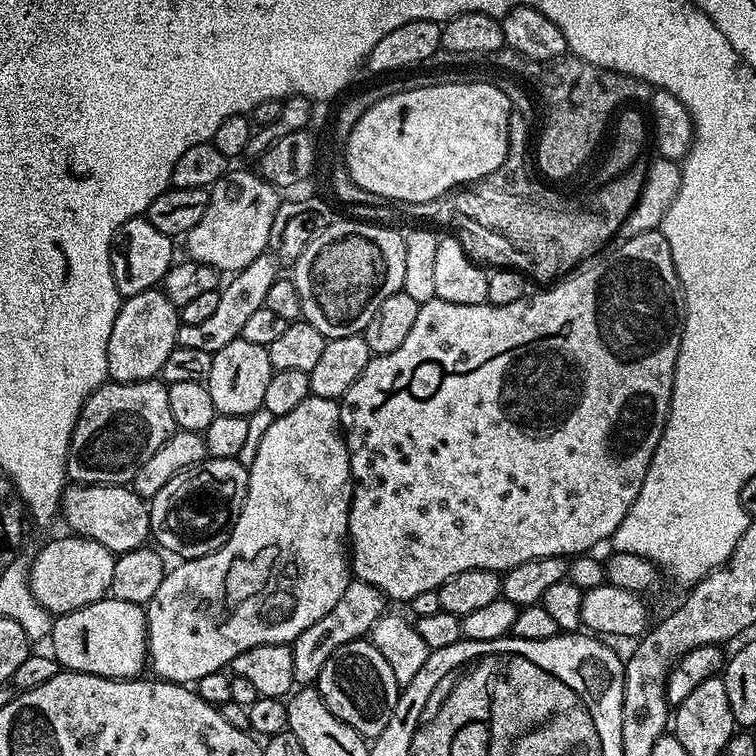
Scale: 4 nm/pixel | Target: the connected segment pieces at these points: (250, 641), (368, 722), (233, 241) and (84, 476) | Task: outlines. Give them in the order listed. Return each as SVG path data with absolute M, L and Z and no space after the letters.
M307 396L299 406L294 406L290 414L282 414L273 419L270 430L266 430L262 442L258 442L258 454L254 454L254 462L248 470L248 489L242 510L232 527L228 540L217 552L208 556L199 556L196 560L185 560L177 563L177 568L165 575L162 586L158 586L158 594L146 606L148 614L148 664L161 680L169 680L171 684L192 686L208 674L227 669L238 654L248 652L254 646L263 644L291 645L293 640L302 634L322 614L330 614L330 609L342 598L342 590L346 590L350 579L350 541L348 538L348 511L352 505L352 471L348 446L341 435L340 406L330 398Z
M364 638L346 642L346 646L338 646L338 650L326 658L326 666L322 666L322 674L316 679L315 687L320 689L330 714L342 718L346 726L354 726L354 730L358 730L358 734L365 738L378 737L382 730L386 730L386 722L390 722L402 691L402 685L394 678L394 670L390 670L390 662L386 662L376 647Z
M240 168L237 172L235 170L225 172L224 176L218 178L218 182L210 189L206 214L202 214L198 226L194 226L194 230L190 230L187 234L187 259L202 262L221 274L241 272L243 268L250 266L250 262L254 262L269 251L270 226L274 226L274 214L281 203L282 196L276 185L264 179L259 171L247 172L246 169Z
M159 379L133 384L105 382L88 397L78 414L68 447L68 480L77 484L127 485L138 474L142 462L175 431L168 389Z

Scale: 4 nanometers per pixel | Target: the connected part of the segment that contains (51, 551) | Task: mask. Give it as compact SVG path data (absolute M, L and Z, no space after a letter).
M67 534L61 540L44 544L32 557L32 569L28 571L28 585L34 598L47 612L63 614L84 608L109 595L110 578L114 578L116 556L97 540Z

